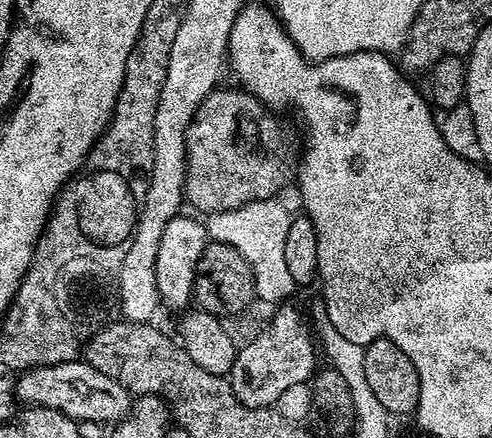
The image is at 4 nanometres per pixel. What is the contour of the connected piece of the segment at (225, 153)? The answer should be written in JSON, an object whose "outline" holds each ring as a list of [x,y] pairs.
{"outline":[[[215,89],[209,97],[206,98],[205,101],[202,102],[200,105],[200,109],[196,114],[194,114],[194,120],[188,125],[188,129],[186,130],[186,198],[185,202],[187,204],[190,203],[192,206],[195,207],[196,210],[202,211],[201,213],[213,213],[215,211],[231,211],[232,209],[236,209],[237,207],[243,207],[244,205],[248,205],[252,201],[260,201],[261,199],[272,199],[275,198],[279,193],[278,190],[281,189],[281,187],[286,187],[295,182],[296,179],[296,172],[298,170],[298,164],[299,160],[296,158],[296,151],[294,155],[294,143],[290,139],[286,139],[286,127],[284,124],[281,123],[279,116],[274,113],[268,113],[267,108],[262,106],[261,101],[258,100],[258,98],[254,95],[249,95],[248,92],[241,90],[241,89],[233,89],[234,91],[222,91],[223,89]]]}

